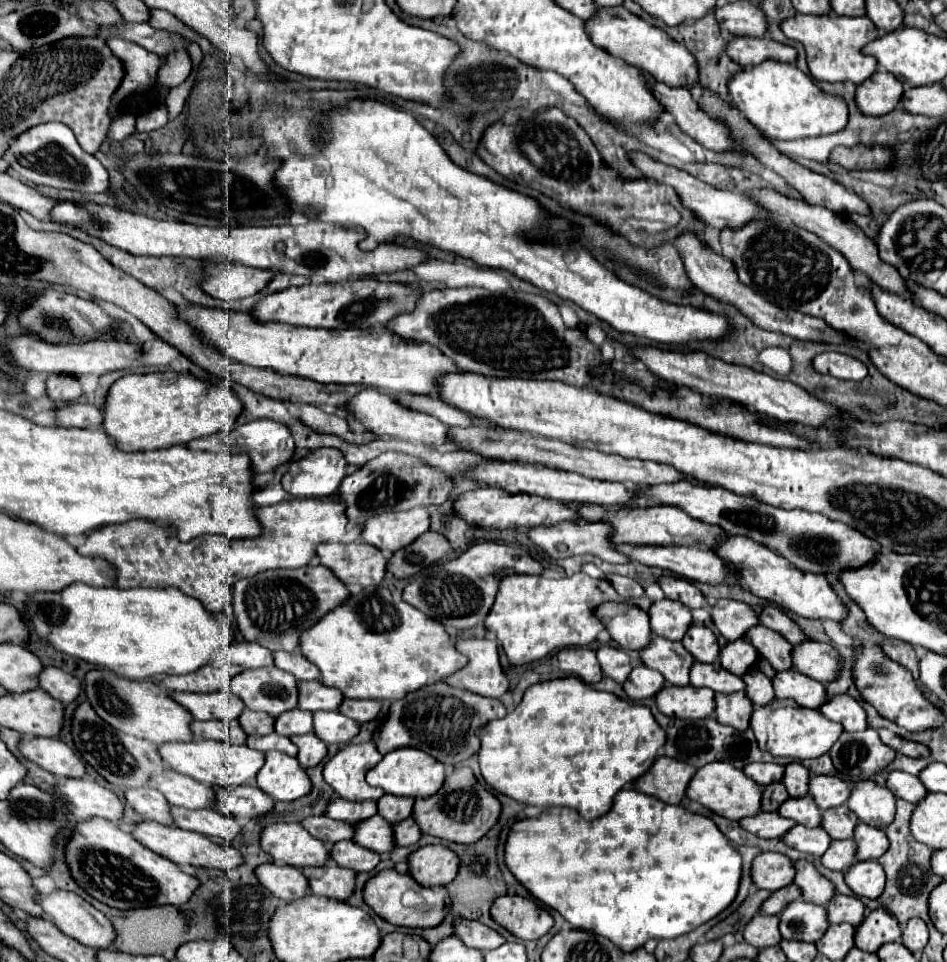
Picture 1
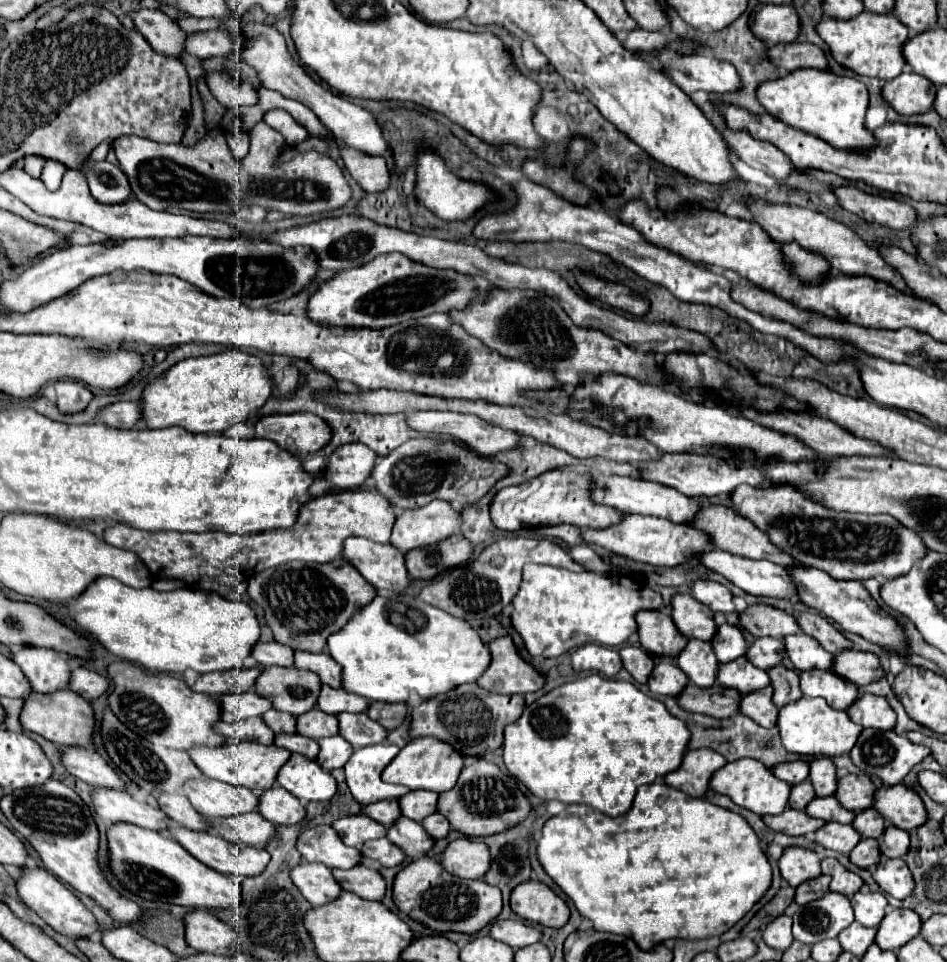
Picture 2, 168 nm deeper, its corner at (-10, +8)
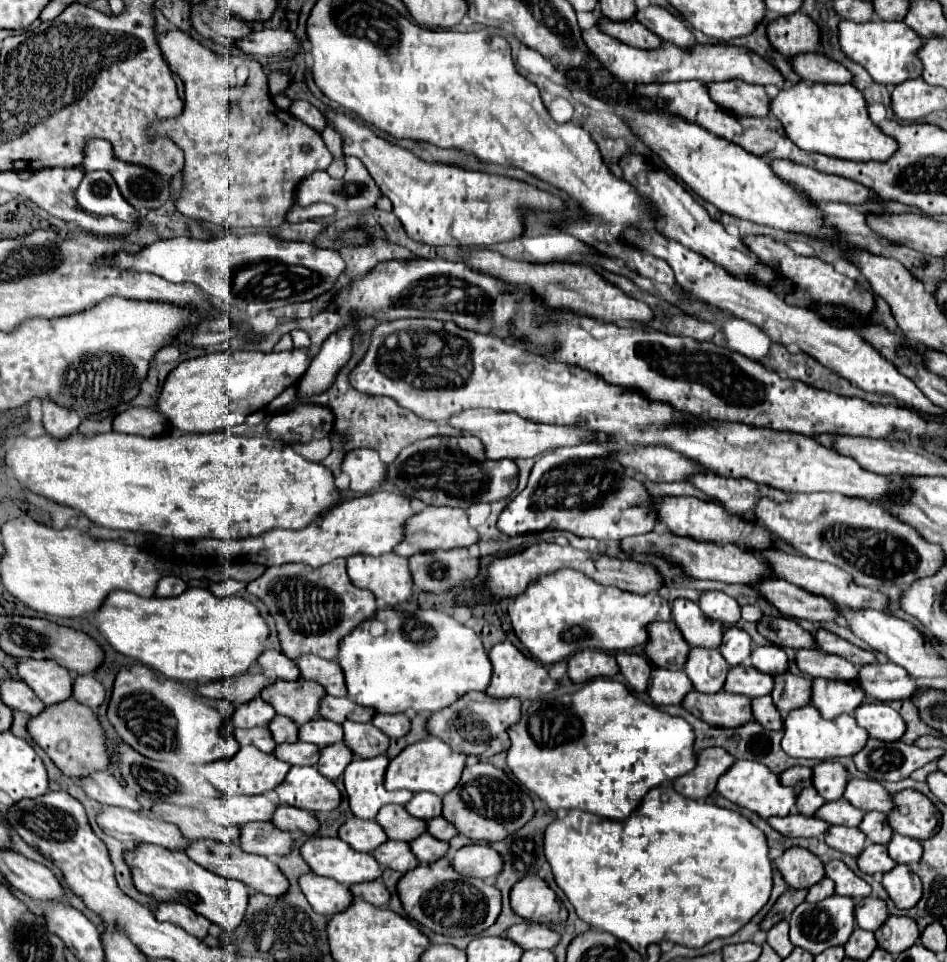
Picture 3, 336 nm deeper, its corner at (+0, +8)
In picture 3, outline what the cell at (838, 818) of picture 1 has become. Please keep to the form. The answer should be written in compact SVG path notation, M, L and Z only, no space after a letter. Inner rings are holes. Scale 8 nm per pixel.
M866 812L858 830L862 830L866 834L866 838L874 844L888 844L888 840L894 834L888 826L884 812Z

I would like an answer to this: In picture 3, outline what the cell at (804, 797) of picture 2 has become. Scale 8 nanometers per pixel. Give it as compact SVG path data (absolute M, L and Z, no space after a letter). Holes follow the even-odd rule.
M810 786L810 788L804 788L800 790L800 794L796 796L796 810L804 816L812 816L820 806L824 804L824 798L818 796L818 792Z

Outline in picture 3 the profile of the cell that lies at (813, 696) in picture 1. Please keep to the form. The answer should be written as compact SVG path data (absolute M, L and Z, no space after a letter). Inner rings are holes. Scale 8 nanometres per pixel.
M812 680L810 702L824 714L824 718L836 718L840 714L852 714L856 706L864 702L864 690L856 682L840 680Z

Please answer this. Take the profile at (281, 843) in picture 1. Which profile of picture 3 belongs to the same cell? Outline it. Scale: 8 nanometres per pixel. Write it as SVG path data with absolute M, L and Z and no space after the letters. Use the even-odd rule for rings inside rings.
M310 836L302 848L302 858L318 876L334 878L346 886L378 880L382 874L380 864L364 852L352 850L340 838Z

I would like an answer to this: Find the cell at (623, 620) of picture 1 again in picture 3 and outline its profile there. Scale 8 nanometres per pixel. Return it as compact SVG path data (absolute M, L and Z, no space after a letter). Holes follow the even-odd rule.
M652 622L652 626L648 626L646 656L652 660L654 666L682 670L688 650L690 646L682 638L674 622Z

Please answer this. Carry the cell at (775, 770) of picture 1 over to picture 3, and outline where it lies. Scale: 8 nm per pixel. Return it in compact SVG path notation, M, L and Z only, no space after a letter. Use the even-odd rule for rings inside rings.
M790 766L788 770L784 770L784 774L780 774L780 782L796 790L806 788L812 784L812 770L806 766Z

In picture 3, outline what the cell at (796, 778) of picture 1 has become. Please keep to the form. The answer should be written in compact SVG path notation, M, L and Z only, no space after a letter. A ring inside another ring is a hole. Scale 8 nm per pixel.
M820 762L812 768L812 786L816 788L816 792L820 796L824 796L826 800L836 800L842 798L844 786L848 782L846 778L846 768L838 762Z

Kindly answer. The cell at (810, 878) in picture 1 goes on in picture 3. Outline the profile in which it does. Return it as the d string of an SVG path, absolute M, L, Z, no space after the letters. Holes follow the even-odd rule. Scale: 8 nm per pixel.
M830 860L824 864L824 870L826 870L826 876L834 880L836 884L836 894L838 896L850 896L850 898L864 898L864 896L870 896L870 886L858 878L844 862L840 860Z

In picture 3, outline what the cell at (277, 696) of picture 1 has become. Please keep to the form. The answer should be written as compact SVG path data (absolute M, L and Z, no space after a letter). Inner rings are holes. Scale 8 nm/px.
M298 678L294 682L274 680L260 692L260 698L276 710L276 714L292 718L296 724L304 724L318 716L318 700L324 696L324 688L318 682Z

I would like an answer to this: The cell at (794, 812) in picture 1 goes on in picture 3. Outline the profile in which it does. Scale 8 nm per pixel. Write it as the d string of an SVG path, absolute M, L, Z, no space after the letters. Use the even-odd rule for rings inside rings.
M844 798L836 802L826 802L816 810L816 818L828 822L828 824L842 824L842 826L858 826L862 822L864 812L856 810L852 804L848 804Z

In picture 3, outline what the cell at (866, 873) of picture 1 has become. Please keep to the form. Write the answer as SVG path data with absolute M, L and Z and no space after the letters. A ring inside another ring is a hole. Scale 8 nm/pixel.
M896 864L890 872L884 872L882 886L896 904L896 908L912 908L922 896L922 884L920 878L916 882L916 874L912 866Z

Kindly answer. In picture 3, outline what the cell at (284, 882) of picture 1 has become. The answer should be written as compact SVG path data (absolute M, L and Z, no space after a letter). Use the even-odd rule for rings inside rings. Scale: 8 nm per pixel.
M314 872L302 874L298 878L298 884L300 884L300 890L304 892L306 900L318 914L332 916L332 914L344 910L352 902L352 894L350 894L348 886L344 886L336 880L330 880L330 878L320 878Z

